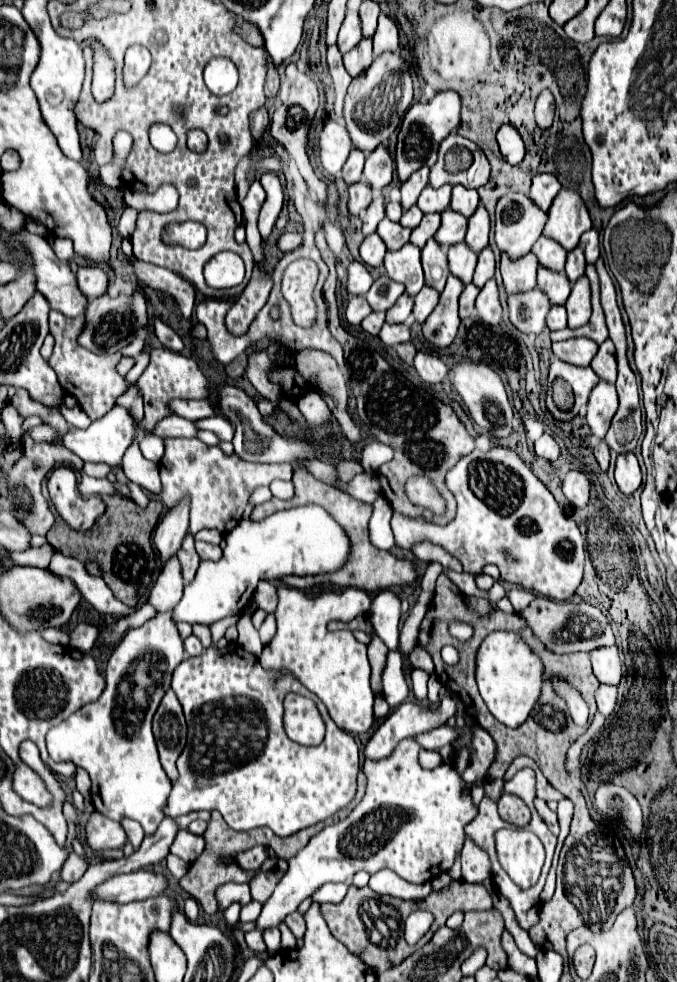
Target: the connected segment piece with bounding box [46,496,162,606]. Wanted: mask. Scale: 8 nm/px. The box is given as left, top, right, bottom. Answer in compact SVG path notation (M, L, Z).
M102 496L106 504L106 512L94 522L90 530L76 532L66 526L66 522L56 516L56 524L46 534L48 542L54 550L78 558L82 562L96 560L102 566L104 582L114 592L114 596L126 606L136 606L142 598L142 588L148 588L154 582L156 572L160 570L158 556L152 548L152 530L160 520L162 502L150 500L148 508L140 508L134 500L124 496Z

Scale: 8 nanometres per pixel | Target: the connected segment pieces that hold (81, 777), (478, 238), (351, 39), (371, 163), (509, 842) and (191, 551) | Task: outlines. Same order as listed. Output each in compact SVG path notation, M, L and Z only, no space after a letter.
M78 768L78 772L76 772L76 788L78 788L78 792L84 796L84 798L88 798L90 796L90 778L88 778L88 774L82 770L82 768Z
M478 206L478 210L468 218L468 232L466 232L466 244L480 252L488 246L488 232L490 232L490 214L484 206Z
M348 10L346 18L342 22L340 34L338 34L338 48L342 52L348 52L352 46L356 46L362 38L362 26L360 26L360 14L356 10Z
M380 144L368 158L366 158L366 166L364 166L364 180L376 190L376 188L384 188L390 184L394 174L394 160L390 156L388 146Z
M502 830L498 832L496 850L500 864L520 888L536 884L544 866L544 846L536 834L528 830Z
M188 532L182 546L180 546L180 550L178 550L178 558L180 558L180 564L182 564L182 576L184 576L186 584L194 578L194 574L196 574L196 570L200 566L200 556L198 556L198 552L194 548L194 542L196 542L194 536Z

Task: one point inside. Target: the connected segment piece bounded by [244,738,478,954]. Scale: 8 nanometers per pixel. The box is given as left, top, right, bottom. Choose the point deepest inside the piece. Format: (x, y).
(411, 820)

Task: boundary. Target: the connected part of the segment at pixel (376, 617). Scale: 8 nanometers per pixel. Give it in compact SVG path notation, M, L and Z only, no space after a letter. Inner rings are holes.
M382 590L372 602L370 624L374 626L374 634L382 638L390 650L398 650L400 616L400 596L394 590Z

